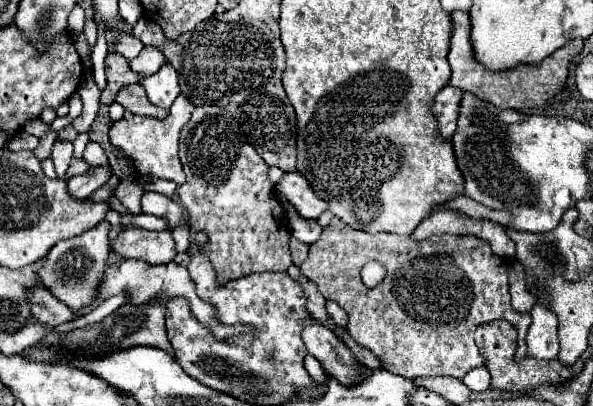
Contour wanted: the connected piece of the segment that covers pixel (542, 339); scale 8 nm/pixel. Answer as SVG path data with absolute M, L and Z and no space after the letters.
M541 303L531 309L533 323L527 335L527 355L533 359L555 359L557 343L557 317Z

